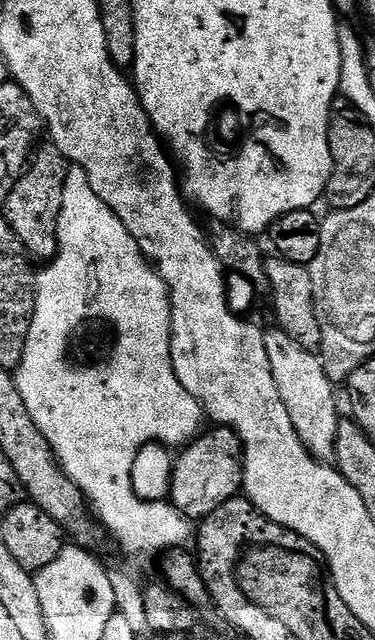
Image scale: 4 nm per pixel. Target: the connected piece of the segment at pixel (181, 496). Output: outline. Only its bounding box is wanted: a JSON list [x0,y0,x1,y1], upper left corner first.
[169,427,243,522]

